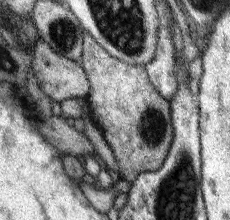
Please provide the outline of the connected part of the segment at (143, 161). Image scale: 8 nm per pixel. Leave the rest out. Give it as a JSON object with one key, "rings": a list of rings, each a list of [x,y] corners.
{"rings":[[[85,30],[80,65],[89,77],[89,94],[85,100],[89,101],[91,120],[115,155],[120,179],[132,185],[139,173],[159,170],[174,138],[171,107],[151,84],[146,68],[113,58]]]}

